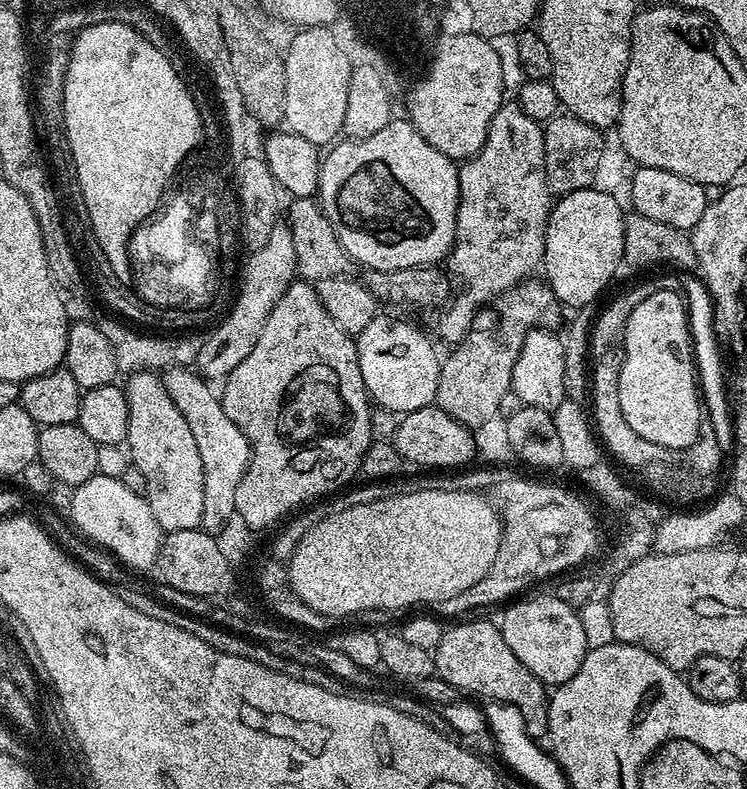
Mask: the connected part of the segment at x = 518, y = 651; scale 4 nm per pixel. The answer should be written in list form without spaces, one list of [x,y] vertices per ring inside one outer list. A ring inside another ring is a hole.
[[[555,594],[524,599],[528,598],[509,603],[503,609],[504,617],[498,620],[506,646],[510,646],[510,650],[514,650],[514,658],[518,658],[518,662],[522,662],[522,666],[526,666],[526,670],[530,670],[530,674],[537,676],[546,686],[570,682],[570,678],[578,674],[578,666],[582,666],[590,647],[588,632],[580,621],[581,613],[559,600]]]

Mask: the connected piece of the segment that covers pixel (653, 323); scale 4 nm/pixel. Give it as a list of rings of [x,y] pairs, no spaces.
[[[658,288],[656,293],[650,294],[634,308],[622,331],[622,337],[624,352],[622,351],[618,374],[618,402],[622,406],[622,415],[626,417],[626,422],[630,422],[630,427],[637,434],[642,434],[642,438],[658,442],[658,446],[669,450],[691,449],[699,440],[702,431],[702,402],[700,406],[701,389],[698,387],[697,365],[693,359],[692,335],[689,332],[685,297],[679,291]]]

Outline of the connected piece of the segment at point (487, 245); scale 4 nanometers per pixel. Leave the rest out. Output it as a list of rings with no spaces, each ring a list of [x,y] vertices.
[[[505,102],[494,114],[486,142],[477,156],[459,165],[460,205],[456,215],[456,241],[446,257],[447,271],[460,284],[454,299],[439,313],[436,332],[448,343],[455,346],[466,338],[472,319],[481,308],[492,303],[497,296],[510,290],[516,284],[529,279],[532,272],[541,267],[544,259],[544,235],[548,215],[552,212],[554,193],[548,187],[544,165],[544,129],[541,121],[530,118],[519,103]]]

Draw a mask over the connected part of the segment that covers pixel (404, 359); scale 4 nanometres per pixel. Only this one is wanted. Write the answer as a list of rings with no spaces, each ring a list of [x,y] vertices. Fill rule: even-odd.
[[[377,314],[370,326],[354,339],[364,389],[379,407],[403,414],[429,407],[435,401],[442,356],[436,353],[435,346],[422,329],[392,316]]]

